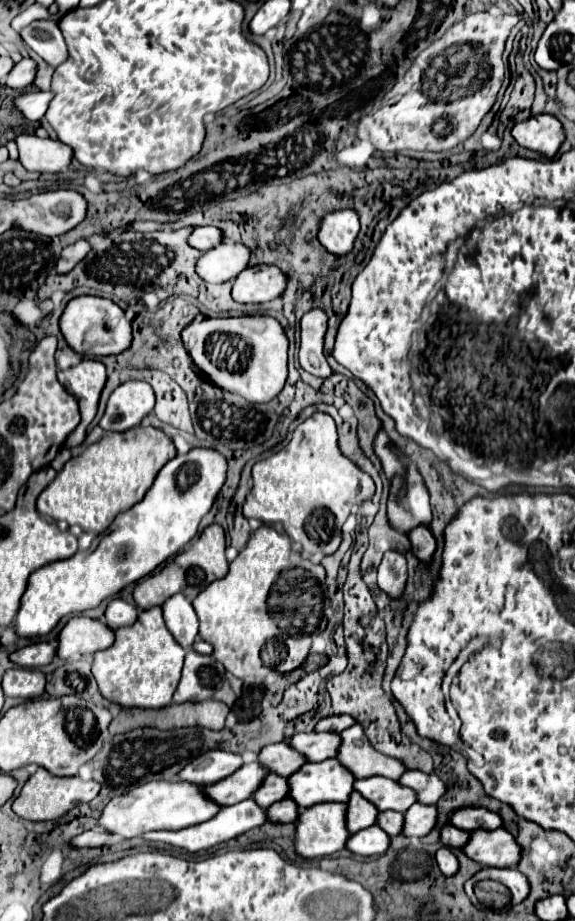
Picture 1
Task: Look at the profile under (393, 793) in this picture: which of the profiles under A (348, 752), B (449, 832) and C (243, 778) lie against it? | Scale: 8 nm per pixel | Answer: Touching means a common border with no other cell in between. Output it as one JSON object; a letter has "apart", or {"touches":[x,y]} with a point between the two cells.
{"A":{"touches":[376,775]},"B":"apart","C":"apart"}

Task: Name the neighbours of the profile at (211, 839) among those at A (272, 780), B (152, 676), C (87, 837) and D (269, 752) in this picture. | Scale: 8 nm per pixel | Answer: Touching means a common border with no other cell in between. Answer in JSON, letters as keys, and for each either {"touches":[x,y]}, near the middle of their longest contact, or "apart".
{"A":{"touches":[257,803]},"B":"apart","C":"apart","D":"apart"}

